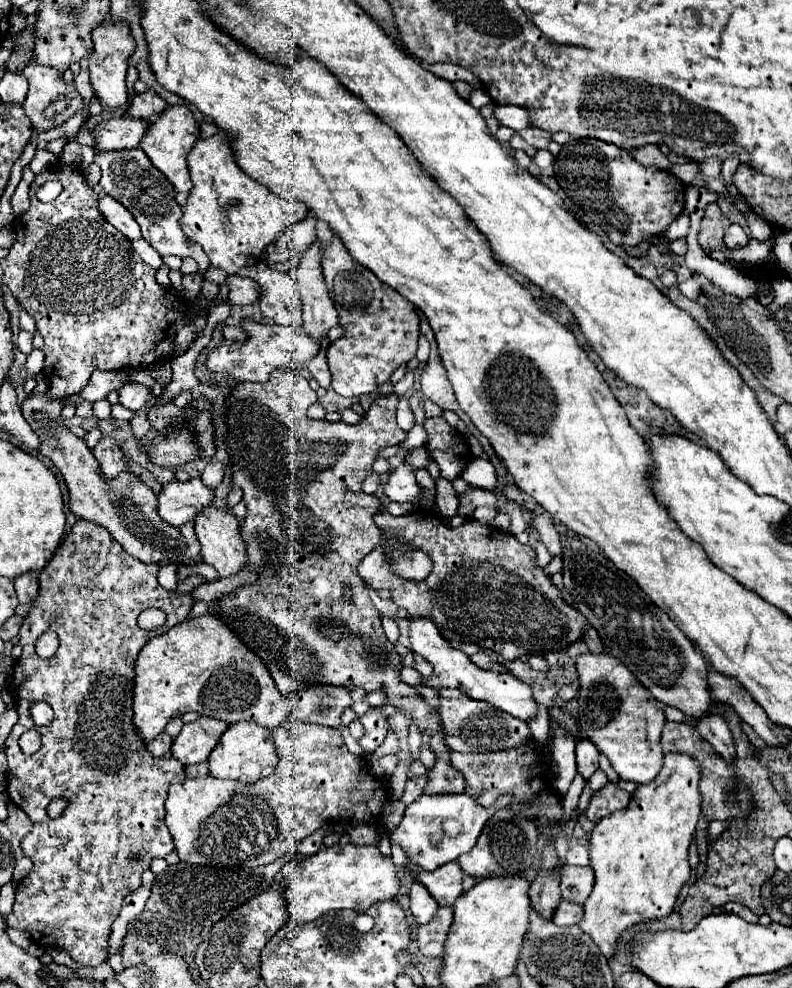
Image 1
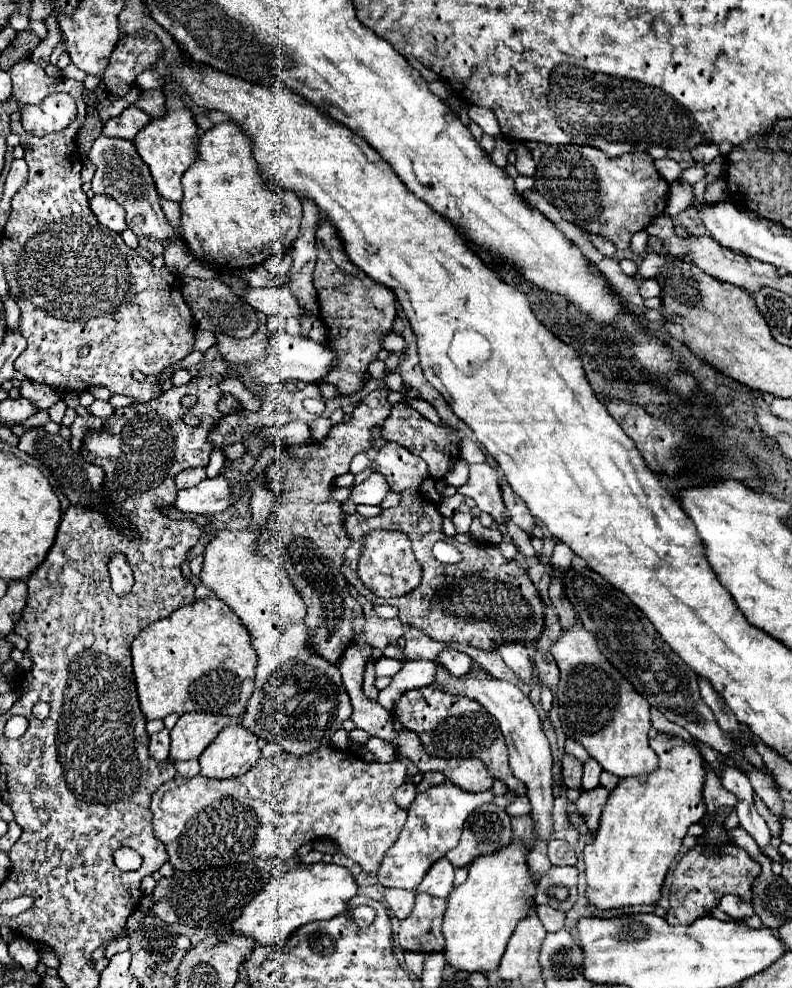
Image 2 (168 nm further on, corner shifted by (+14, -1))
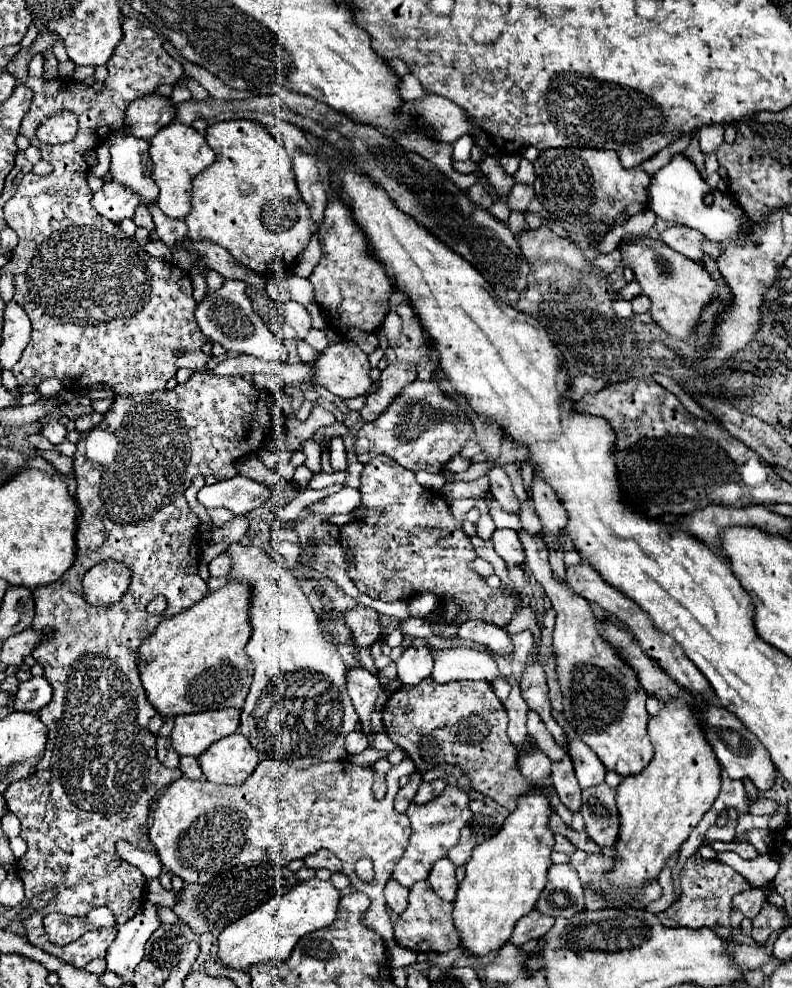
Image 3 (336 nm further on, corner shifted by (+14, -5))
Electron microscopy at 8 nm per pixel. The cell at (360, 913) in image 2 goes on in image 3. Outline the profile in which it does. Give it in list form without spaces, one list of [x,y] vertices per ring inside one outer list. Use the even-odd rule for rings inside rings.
[[[404,757],[400,765],[394,765],[386,775],[388,791],[380,801],[374,797],[372,791],[374,771],[370,767],[358,767],[348,761],[318,763],[308,769],[294,769],[286,763],[264,759],[258,763],[254,773],[242,785],[214,785],[206,779],[192,781],[188,777],[180,777],[178,781],[170,783],[164,789],[152,813],[150,841],[156,847],[156,855],[160,857],[162,865],[174,875],[182,877],[186,883],[208,883],[210,879],[214,879],[214,875],[220,875],[222,871],[228,871],[238,863],[248,863],[248,861],[290,863],[292,859],[306,859],[318,849],[328,849],[342,861],[344,873],[350,877],[350,883],[372,899],[370,909],[364,913],[366,925],[372,927],[378,935],[382,935],[386,947],[390,949],[392,945],[396,945],[396,941],[384,903],[384,885],[390,879],[394,865],[402,857],[410,837],[408,817],[396,813],[392,801],[398,793],[398,779],[402,775],[412,775],[414,771],[416,767],[410,757]],[[364,855],[368,855],[374,863],[376,877],[372,883],[360,881],[354,871],[356,861]]]

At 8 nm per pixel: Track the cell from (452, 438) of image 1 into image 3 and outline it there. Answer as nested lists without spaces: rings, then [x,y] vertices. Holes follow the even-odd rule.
[[[414,379],[410,387],[402,389],[402,395],[394,397],[394,403],[390,403],[376,421],[362,425],[354,437],[354,453],[364,465],[376,455],[388,455],[408,471],[440,473],[442,465],[460,453],[470,433],[472,423],[466,411],[460,409],[452,397],[444,395],[436,379]]]

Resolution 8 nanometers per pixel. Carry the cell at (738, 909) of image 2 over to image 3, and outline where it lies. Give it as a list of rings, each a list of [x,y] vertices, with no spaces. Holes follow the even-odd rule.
[[[746,889],[738,895],[734,895],[732,903],[734,903],[734,909],[744,913],[744,917],[754,919],[760,913],[762,905],[766,903],[766,893],[762,889]]]

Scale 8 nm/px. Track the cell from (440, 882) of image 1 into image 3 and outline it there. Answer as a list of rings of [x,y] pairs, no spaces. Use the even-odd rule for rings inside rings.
[[[442,857],[434,863],[428,881],[430,881],[430,885],[432,885],[432,889],[436,891],[438,897],[442,897],[446,901],[456,899],[456,891],[458,891],[456,867],[454,867],[454,863],[450,863],[448,857]]]

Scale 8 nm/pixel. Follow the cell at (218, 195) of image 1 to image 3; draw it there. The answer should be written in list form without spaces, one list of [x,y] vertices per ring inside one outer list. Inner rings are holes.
[[[248,119],[220,121],[208,127],[206,141],[214,149],[218,161],[202,171],[194,179],[192,191],[192,211],[186,217],[188,237],[198,241],[206,239],[220,247],[226,247],[236,261],[250,267],[260,275],[278,275],[290,271],[298,259],[298,255],[308,247],[312,235],[318,231],[318,223],[314,223],[294,179],[290,157],[282,143],[270,135],[260,123]]]

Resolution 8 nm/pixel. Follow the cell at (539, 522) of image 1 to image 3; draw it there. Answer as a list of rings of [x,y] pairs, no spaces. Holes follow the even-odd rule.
[[[492,467],[488,471],[488,479],[490,479],[490,489],[492,489],[492,495],[494,499],[510,513],[518,513],[520,509],[520,501],[516,499],[514,491],[512,491],[512,485],[508,481],[508,475],[504,473],[502,467]]]

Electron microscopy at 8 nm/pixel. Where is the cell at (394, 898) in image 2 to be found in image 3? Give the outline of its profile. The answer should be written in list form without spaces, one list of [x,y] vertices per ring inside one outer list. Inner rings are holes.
[[[390,879],[390,881],[386,883],[384,895],[386,895],[386,905],[388,905],[394,913],[402,915],[402,911],[406,909],[406,903],[408,903],[408,889],[402,887],[400,883],[394,883],[394,879]]]

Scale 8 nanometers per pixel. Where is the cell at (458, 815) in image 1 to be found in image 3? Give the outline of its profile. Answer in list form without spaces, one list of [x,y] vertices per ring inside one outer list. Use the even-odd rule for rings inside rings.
[[[446,785],[446,791],[440,797],[436,797],[434,801],[426,803],[426,805],[412,803],[406,809],[406,815],[410,819],[410,829],[412,829],[410,841],[408,841],[408,847],[406,847],[402,859],[394,867],[392,879],[402,883],[404,887],[412,887],[416,881],[428,879],[434,861],[446,857],[446,853],[458,843],[462,827],[472,817],[472,811],[468,809],[468,803],[470,803],[468,795],[464,791],[452,787],[452,785]]]

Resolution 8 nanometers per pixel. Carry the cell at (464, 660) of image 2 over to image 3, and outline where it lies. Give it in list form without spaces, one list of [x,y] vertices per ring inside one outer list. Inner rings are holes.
[[[410,647],[400,655],[400,661],[396,661],[396,665],[398,665],[398,679],[402,685],[418,685],[432,673],[434,659],[430,649]]]

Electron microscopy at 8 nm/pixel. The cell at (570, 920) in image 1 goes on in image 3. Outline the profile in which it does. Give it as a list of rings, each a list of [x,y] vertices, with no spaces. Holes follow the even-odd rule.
[[[530,911],[526,917],[518,919],[518,923],[514,927],[514,933],[508,939],[508,943],[524,945],[528,941],[540,939],[540,937],[544,937],[550,931],[552,925],[554,925],[554,919],[552,917],[546,917],[546,915],[538,913],[538,911]]]

